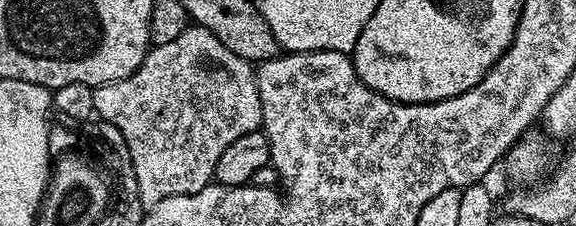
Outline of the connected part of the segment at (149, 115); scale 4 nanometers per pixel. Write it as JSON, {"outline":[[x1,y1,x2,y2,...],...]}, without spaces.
{"outline":[[187,26,184,34,172,42,153,45,142,65,128,78,97,85,94,111,124,134,132,170,136,170,136,186,140,186,140,202,148,210,164,202,164,198,196,194,211,187,220,154,224,154,236,138,244,138,244,134,257,132,262,126,255,65,240,58,240,54,232,54,216,34,197,26]]}

